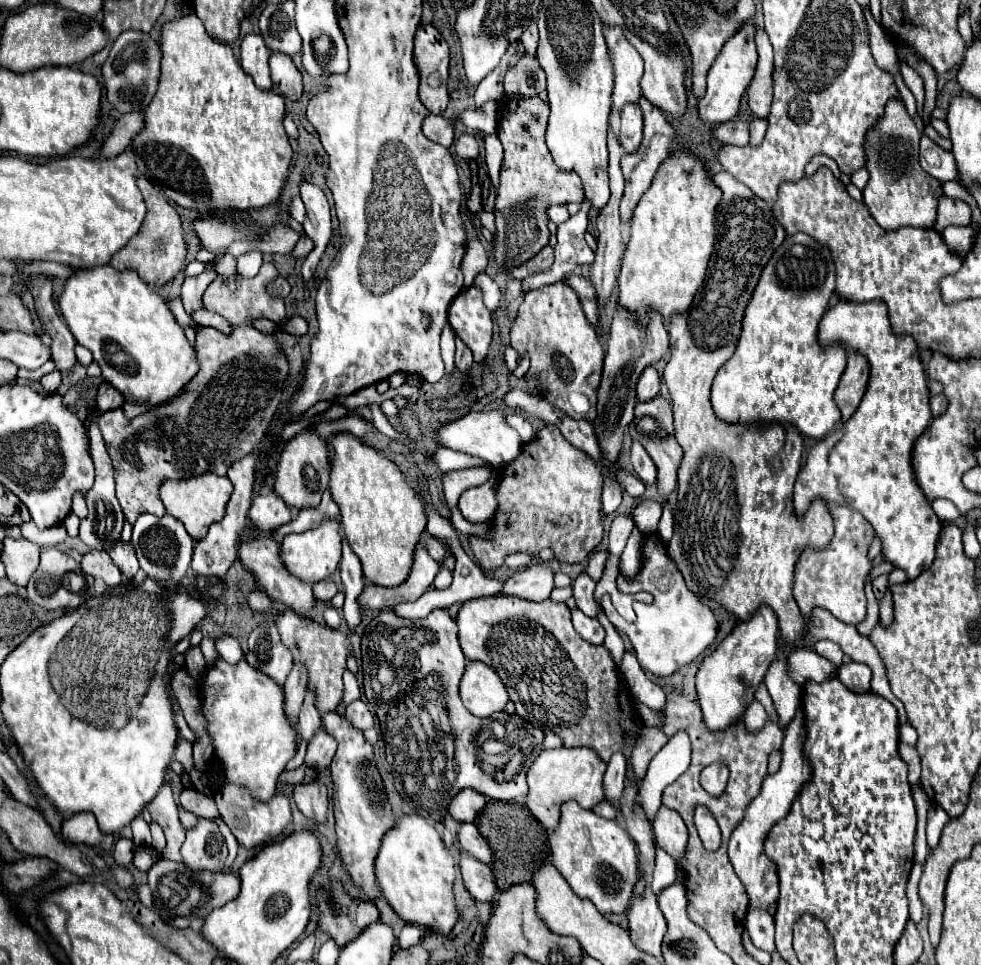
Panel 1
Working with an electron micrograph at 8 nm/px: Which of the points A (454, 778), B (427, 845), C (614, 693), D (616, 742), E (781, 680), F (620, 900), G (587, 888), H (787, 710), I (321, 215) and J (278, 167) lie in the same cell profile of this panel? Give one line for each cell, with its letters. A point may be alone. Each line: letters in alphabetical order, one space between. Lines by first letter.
A
B
C D
E H
F G
I
J

